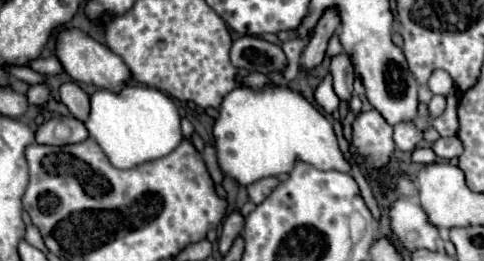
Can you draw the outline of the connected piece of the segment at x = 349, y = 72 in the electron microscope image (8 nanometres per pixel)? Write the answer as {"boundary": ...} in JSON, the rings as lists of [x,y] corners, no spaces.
{"boundary":[[[345,51],[331,59],[331,75],[333,75],[335,95],[349,105],[351,97],[353,97],[355,71],[353,71],[353,63],[351,63],[349,55],[345,55]]]}

